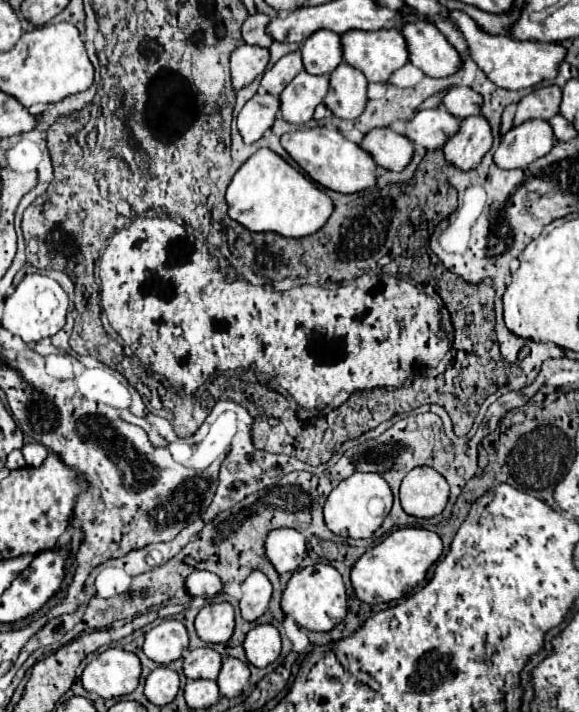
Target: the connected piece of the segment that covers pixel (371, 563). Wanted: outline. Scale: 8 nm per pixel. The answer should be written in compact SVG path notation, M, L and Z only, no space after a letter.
M403 527L393 531L383 543L363 553L351 571L351 583L363 603L389 603L407 597L427 575L429 567L441 557L443 543L437 533L417 527Z

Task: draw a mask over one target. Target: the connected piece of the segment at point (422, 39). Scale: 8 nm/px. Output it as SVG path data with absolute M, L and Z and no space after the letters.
M429 21L405 25L399 29L409 49L409 61L429 77L447 77L461 67L459 53L449 45L443 33Z

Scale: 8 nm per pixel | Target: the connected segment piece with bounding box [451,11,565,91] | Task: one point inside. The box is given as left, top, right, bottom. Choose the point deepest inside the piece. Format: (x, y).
(510, 64)

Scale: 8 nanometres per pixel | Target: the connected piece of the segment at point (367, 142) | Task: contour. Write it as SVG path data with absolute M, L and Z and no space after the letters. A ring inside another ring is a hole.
M387 127L371 129L359 147L367 151L379 167L391 171L403 171L413 157L413 143L405 135L395 133Z

